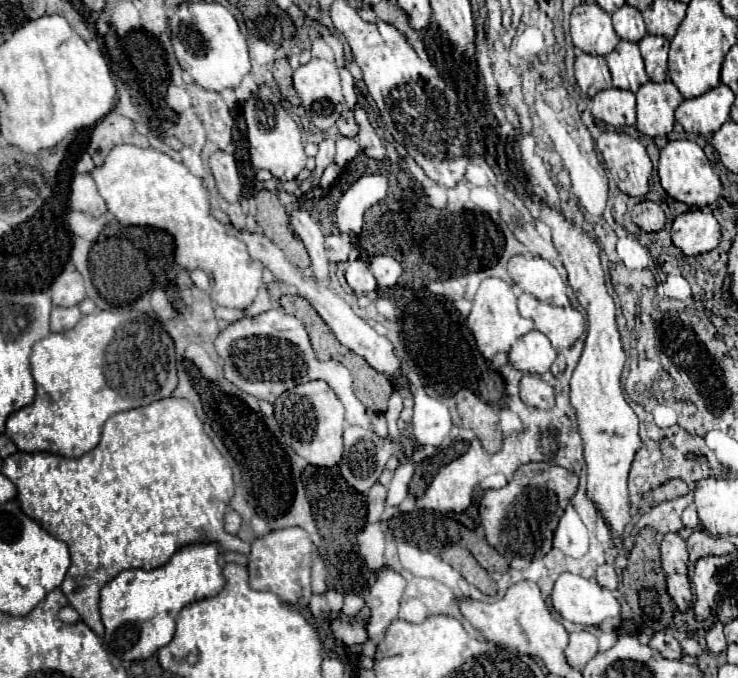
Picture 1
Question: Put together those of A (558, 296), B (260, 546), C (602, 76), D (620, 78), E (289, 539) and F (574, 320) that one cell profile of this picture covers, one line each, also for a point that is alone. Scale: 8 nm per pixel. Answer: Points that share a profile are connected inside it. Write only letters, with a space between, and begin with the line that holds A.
A
B E
C
D
F

